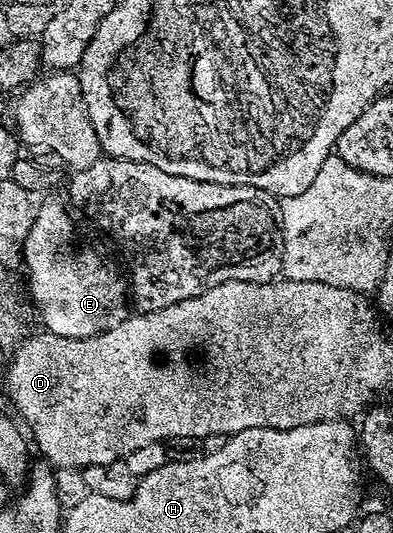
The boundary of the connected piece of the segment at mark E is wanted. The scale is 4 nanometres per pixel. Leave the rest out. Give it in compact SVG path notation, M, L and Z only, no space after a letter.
M50 198L37 204L22 254L30 298L36 304L37 318L49 334L77 339L96 336L127 319L128 287L118 280L112 268L102 264L96 252L85 251L70 240L74 227L66 212L67 204Z

